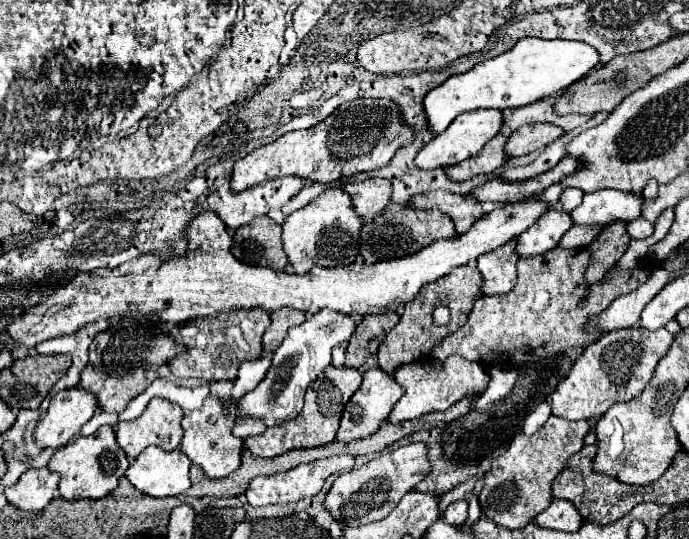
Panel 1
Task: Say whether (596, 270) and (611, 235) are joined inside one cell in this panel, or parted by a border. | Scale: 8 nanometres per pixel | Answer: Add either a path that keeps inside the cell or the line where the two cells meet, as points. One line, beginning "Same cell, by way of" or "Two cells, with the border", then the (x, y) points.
Same cell, by way of (603, 253)

